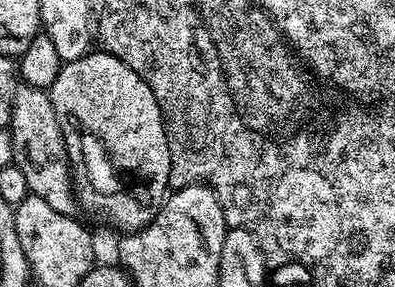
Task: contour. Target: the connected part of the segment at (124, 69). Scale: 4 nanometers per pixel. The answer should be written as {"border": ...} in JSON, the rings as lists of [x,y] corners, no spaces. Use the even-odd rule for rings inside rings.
{"border":[[[90,52],[74,62],[66,62],[61,67],[59,76],[47,88],[51,108],[55,108],[55,120],[59,120],[59,128],[63,132],[65,147],[69,153],[69,164],[71,173],[75,179],[76,189],[79,191],[79,202],[82,207],[85,206],[93,214],[98,214],[105,222],[110,222],[115,229],[120,232],[132,232],[135,230],[144,230],[150,222],[155,220],[155,216],[160,212],[161,207],[165,205],[165,199],[170,193],[169,177],[171,176],[171,152],[167,144],[167,132],[165,131],[165,118],[161,114],[159,104],[151,92],[151,88],[126,62],[119,60],[114,54],[104,52]]]}

